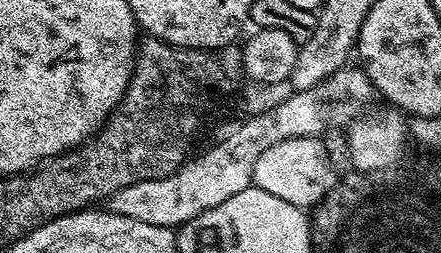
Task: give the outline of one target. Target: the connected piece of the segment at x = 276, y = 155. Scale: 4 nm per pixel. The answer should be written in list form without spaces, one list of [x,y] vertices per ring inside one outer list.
[[[290,137],[271,146],[258,158],[252,183],[266,190],[266,194],[282,198],[282,202],[290,202],[296,208],[308,210],[320,204],[330,190],[332,172],[329,172],[328,160],[325,160],[324,149],[319,144],[313,143],[310,137]]]

